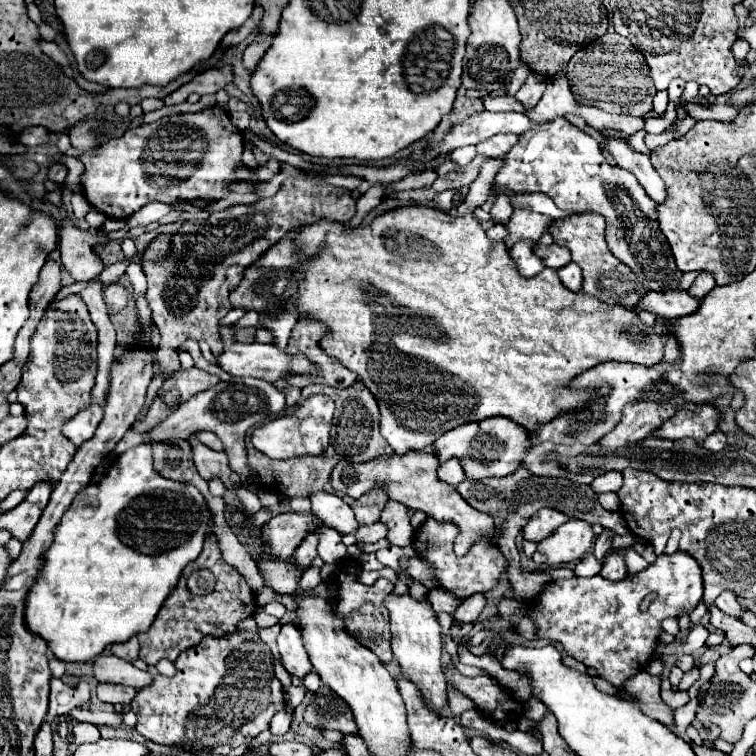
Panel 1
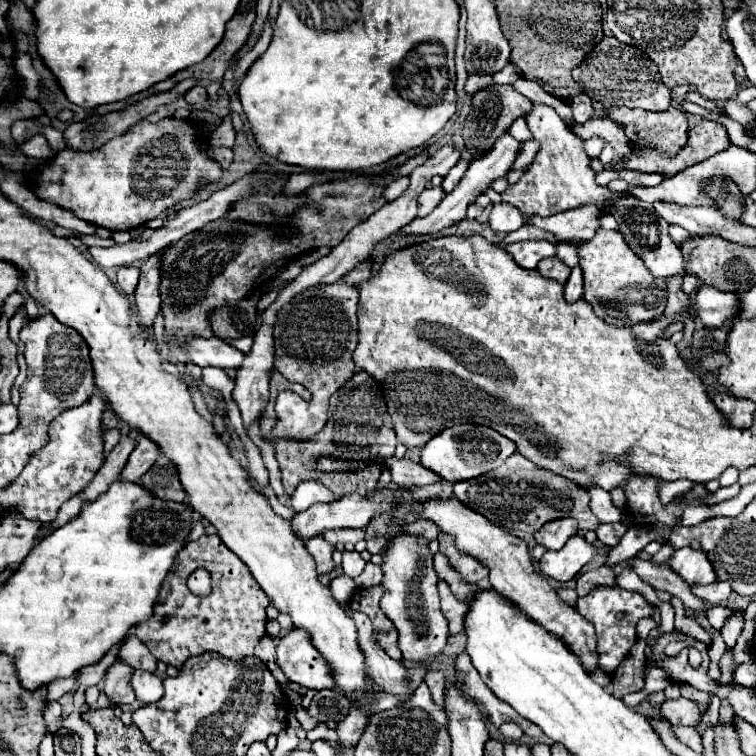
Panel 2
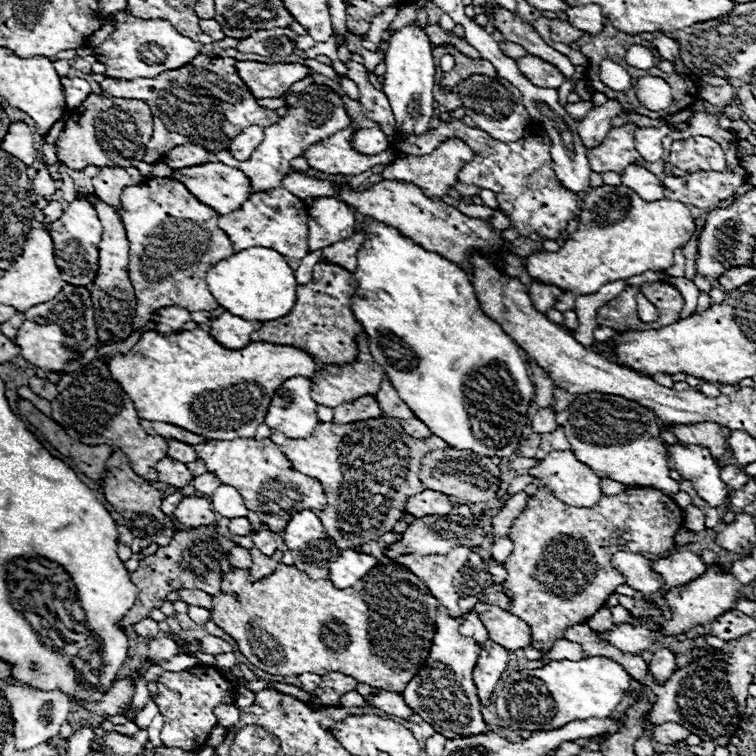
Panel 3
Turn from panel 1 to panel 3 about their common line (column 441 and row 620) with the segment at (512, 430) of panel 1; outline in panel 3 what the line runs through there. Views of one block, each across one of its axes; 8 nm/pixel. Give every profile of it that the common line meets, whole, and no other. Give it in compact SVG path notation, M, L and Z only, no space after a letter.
M438 606L436 636L430 646L426 668L422 668L410 684L404 688L402 696L412 706L412 710L430 722L432 728L446 738L462 738L466 734L486 734L488 726L480 714L480 698L472 682L472 670L480 654L480 646L458 632L462 618L450 618L442 606Z

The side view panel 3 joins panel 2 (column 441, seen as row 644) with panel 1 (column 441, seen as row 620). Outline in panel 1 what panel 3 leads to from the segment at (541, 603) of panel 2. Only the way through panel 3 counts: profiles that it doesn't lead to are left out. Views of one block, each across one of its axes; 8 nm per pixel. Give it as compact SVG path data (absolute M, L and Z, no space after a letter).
M408 452L404 456L398 456L398 454L384 456L384 458L370 460L366 464L354 464L350 460L340 460L332 472L330 482L336 492L342 492L350 498L360 498L364 492L380 486L380 488L384 488L384 492L390 498L402 502L410 510L420 510L426 516L434 518L436 522L452 522L460 530L460 534L456 536L456 542L454 542L454 552L458 556L468 554L468 550L482 538L486 538L492 546L498 546L500 530L496 528L494 520L488 514L472 508L456 492L456 488L440 482L436 478L436 468L438 468L438 458L432 454L422 454L422 452Z

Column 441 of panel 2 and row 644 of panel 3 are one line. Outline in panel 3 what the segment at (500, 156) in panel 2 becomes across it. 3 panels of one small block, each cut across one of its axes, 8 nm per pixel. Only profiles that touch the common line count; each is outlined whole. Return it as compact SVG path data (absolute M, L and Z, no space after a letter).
M204 636L204 638L200 640L200 644L202 644L204 652L206 652L206 654L212 654L212 656L216 656L216 654L228 654L228 652L234 652L234 648L232 648L226 640L216 638L216 636Z

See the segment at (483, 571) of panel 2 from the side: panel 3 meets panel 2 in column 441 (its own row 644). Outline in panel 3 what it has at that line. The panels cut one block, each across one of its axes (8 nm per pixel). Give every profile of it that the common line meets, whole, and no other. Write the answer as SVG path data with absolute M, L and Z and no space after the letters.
M540 486L536 494L528 498L526 510L516 518L510 528L510 540L514 542L514 552L506 560L506 582L502 584L510 594L510 612L530 624L534 634L532 646L550 650L558 638L564 638L562 630L582 624L594 612L598 612L616 586L624 584L624 576L614 570L610 558L620 548L630 548L634 554L656 554L664 556L674 548L674 534L684 524L682 508L664 492L654 488L632 488L616 496L602 496L592 508L574 508L558 500L548 488Z

